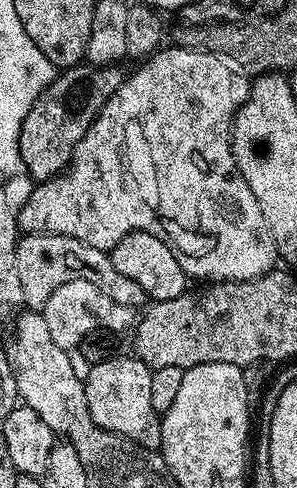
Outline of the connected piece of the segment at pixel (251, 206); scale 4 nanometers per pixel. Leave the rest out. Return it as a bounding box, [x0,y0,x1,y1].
[16,47,279,283]

